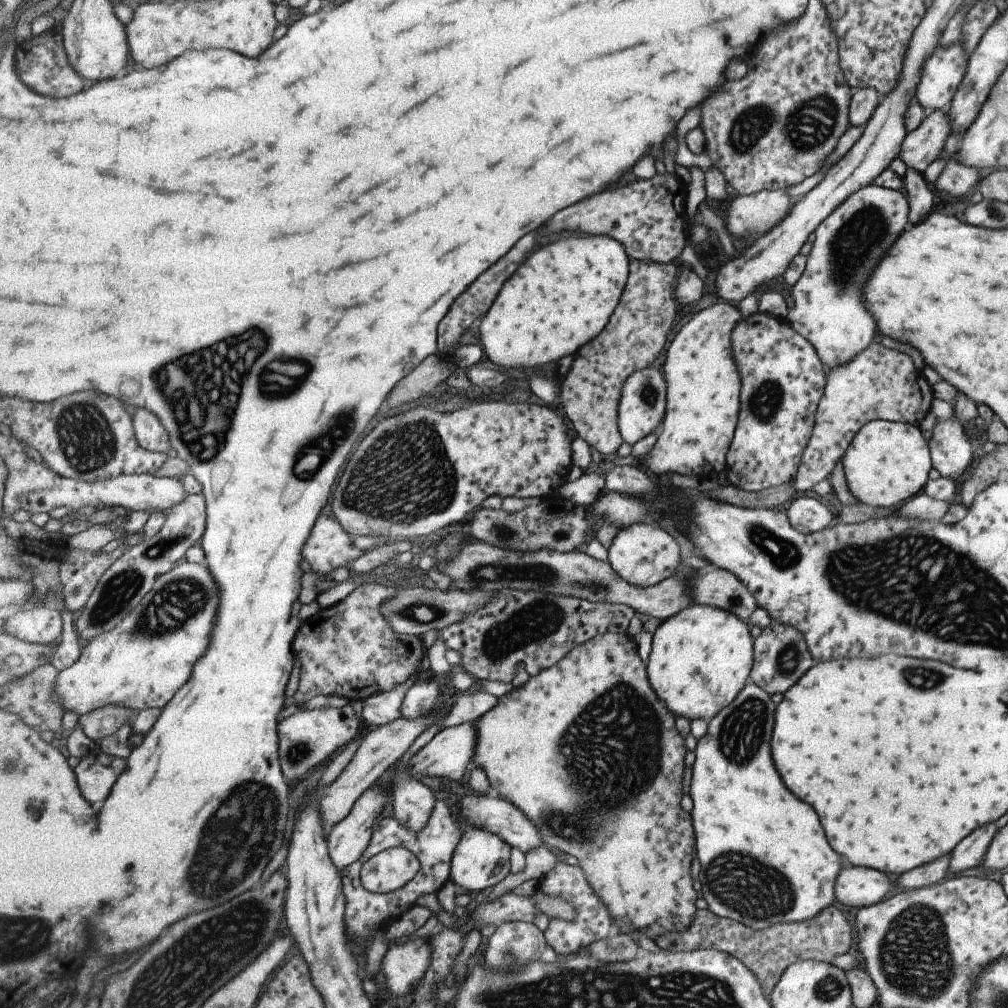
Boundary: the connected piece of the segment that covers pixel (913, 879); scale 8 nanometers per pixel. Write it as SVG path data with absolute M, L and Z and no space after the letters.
M948 854L901 873L896 879L896 884L905 890L928 887L930 884L939 883L944 878L947 874L947 867Z

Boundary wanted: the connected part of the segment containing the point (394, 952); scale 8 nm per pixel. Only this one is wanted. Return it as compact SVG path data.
M425 938L391 946L383 966L391 992L395 996L409 994L427 972L429 962L431 962L431 948Z

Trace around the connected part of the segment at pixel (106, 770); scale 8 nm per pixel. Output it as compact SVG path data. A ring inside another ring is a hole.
M93 754L79 759L75 767L76 775L91 804L103 802L128 767L128 758L111 758L111 764L103 764L103 760Z

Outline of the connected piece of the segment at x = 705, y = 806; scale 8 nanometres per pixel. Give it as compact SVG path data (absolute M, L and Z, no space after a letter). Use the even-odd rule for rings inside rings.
M751 681L747 682L740 695L728 706L721 709L707 726L707 732L698 740L695 750L695 760L692 770L690 795L694 800L692 819L694 832L696 833L697 856L700 861L701 871L698 877L698 887L708 904L708 908L722 917L729 917L742 922L753 930L764 929L779 923L796 923L811 919L822 908L828 907L834 899L833 885L839 870L839 856L827 846L827 840L823 836L823 830L819 826L819 820L813 812L813 808L799 798L795 798L781 782L771 756L769 756L769 738L771 738L773 726L773 702L761 687Z

